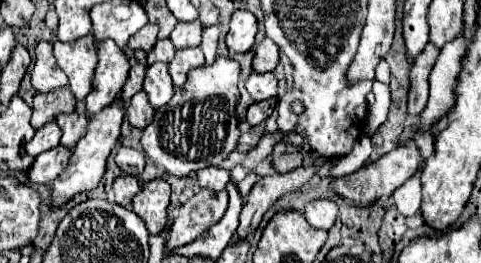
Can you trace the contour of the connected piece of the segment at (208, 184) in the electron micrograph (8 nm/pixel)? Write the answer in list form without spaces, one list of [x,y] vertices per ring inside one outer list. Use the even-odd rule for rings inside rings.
[[[209,166],[203,170],[197,170],[197,180],[199,180],[201,188],[211,188],[211,190],[219,192],[225,188],[225,184],[229,180],[229,172],[219,166]]]

